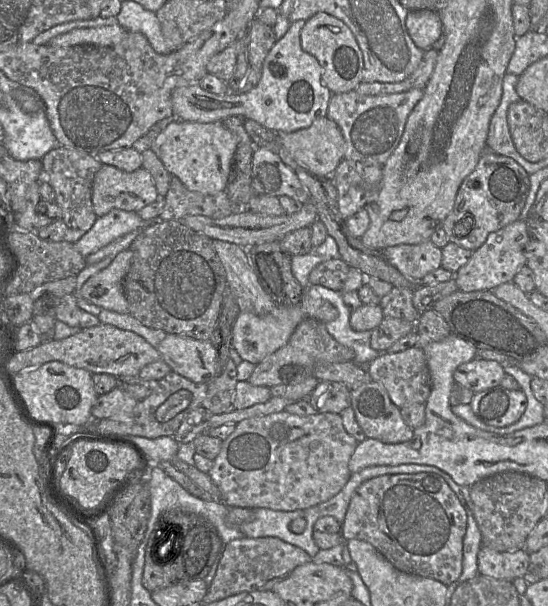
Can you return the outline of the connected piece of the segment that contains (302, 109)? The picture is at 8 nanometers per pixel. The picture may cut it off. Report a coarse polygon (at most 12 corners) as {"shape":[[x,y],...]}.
{"shape":[[292,22],[253,89],[174,89],[174,118],[237,116],[274,132],[327,116],[332,92]]}

